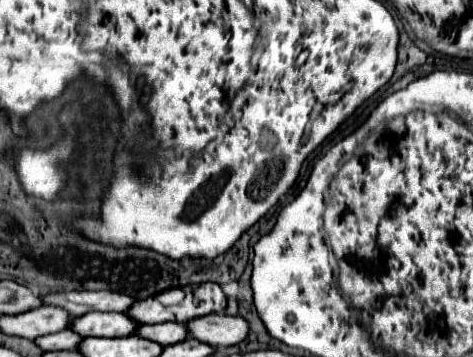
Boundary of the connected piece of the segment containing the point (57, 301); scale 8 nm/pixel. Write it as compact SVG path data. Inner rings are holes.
M70 291L70 293L50 293L42 297L44 305L62 307L70 317L80 317L90 311L128 311L132 297L116 291Z

